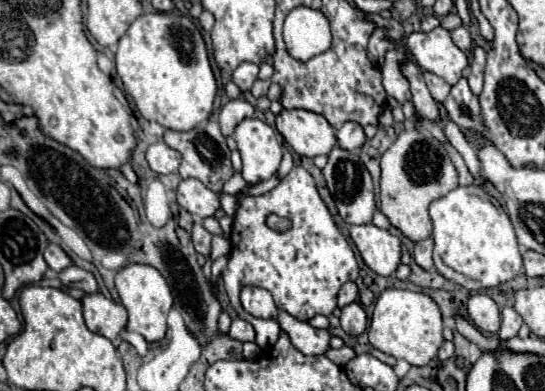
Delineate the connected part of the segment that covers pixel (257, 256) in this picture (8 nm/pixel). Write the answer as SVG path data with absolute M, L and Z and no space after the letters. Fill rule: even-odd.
M293 166L289 176L267 194L255 198L237 194L237 198L239 208L231 232L231 258L227 268L223 270L223 282L235 312L253 324L257 334L255 342L263 350L269 350L279 338L277 322L267 322L243 312L243 306L239 302L239 290L245 284L269 290L277 308L289 312L297 320L307 320L315 314L331 316L337 308L339 288L345 282L355 280L359 268L349 242L335 226L325 202L315 188L311 174L305 168ZM269 214L287 216L293 222L291 230L271 230L267 226Z

